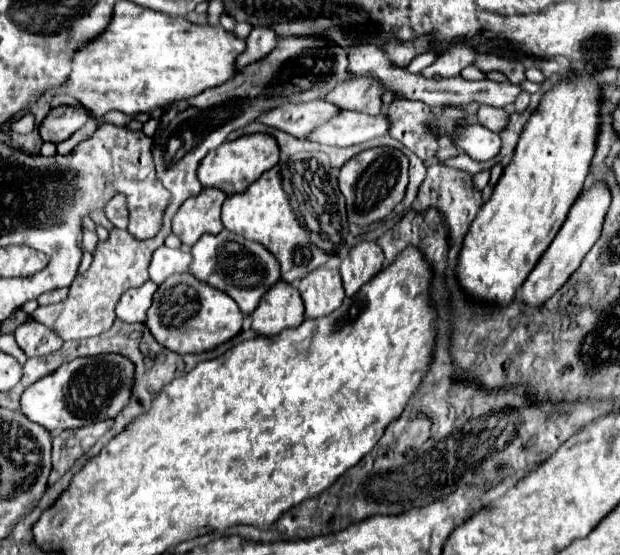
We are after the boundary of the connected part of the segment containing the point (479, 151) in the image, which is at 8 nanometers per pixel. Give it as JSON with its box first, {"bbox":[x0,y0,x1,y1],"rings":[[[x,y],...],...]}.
{"bbox":[452,122,500,160],"rings":[[[476,122],[468,124],[468,128],[460,132],[460,140],[452,140],[452,144],[462,148],[474,160],[490,160],[500,150],[498,134]]]}

